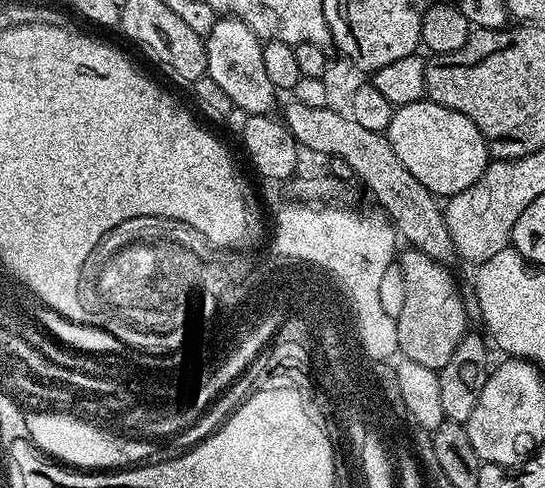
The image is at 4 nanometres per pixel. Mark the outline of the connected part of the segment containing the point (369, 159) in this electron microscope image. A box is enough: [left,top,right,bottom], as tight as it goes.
[281,101,454,263]

